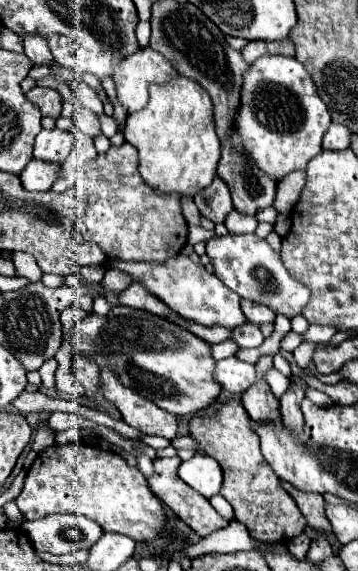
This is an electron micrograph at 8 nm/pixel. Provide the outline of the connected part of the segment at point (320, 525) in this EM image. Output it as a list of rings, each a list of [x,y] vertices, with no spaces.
[[[281,481],[281,487],[295,499],[297,507],[301,509],[303,517],[307,519],[307,525],[317,533],[317,535],[325,535],[329,537],[331,535],[331,525],[325,517],[325,501],[319,493],[305,493],[305,491],[299,491],[295,489],[291,483],[285,483]]]

